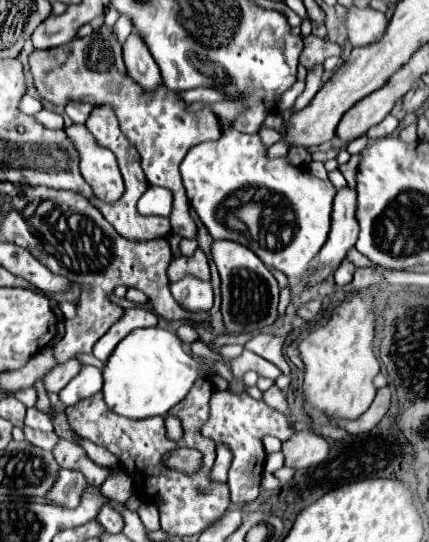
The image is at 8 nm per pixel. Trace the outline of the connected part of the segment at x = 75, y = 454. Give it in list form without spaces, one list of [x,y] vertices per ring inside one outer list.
[[[59,440],[59,446],[55,446],[53,456],[59,464],[59,468],[71,468],[85,476],[87,482],[98,482],[98,487],[105,481],[109,470],[95,464],[91,458],[85,456],[85,450],[69,440]]]

